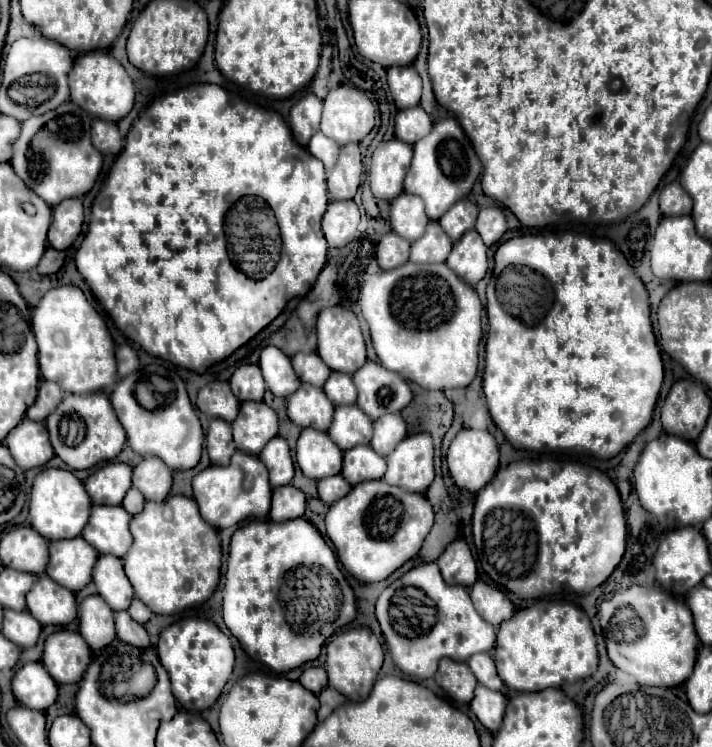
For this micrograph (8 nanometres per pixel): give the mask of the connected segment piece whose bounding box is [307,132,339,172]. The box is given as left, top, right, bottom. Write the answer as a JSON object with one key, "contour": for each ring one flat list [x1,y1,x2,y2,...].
{"contour":[[317,132,311,142,309,142,309,152,319,158,325,164,325,170,329,172,335,166,335,160,339,156,339,144,335,144,335,140,327,138,323,132]]}

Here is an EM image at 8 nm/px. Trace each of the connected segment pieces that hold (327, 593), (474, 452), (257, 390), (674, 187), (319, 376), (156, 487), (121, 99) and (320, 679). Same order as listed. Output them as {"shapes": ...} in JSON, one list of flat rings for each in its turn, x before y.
{"shapes":[[[305,518,287,520,283,524,273,520,253,520,237,528,229,546,223,588,223,620,253,660,261,660,279,674,299,668,301,664,315,660,323,642,341,626,349,624,355,614,355,596,339,570,337,556,311,522]],[[461,430,447,450,449,472,459,488,479,492,497,472,499,446,487,430]],[[245,364,239,366,231,376,231,390,239,402,245,400,263,400,263,394,267,390,265,380,261,376,261,368,257,364]],[[679,182,667,184,659,194,659,202,661,202,661,214,663,216,691,214,691,208,693,208,691,196,685,192,685,188]],[[311,352,311,354,295,354,291,358,293,362,293,368,297,372,297,376,307,382,307,384,313,384,313,386,323,386,327,376,331,374,331,370,327,368,327,364,323,364,323,360,319,358,317,352]],[[149,456,133,468,133,486,153,502,163,502,171,490,173,472,157,456]],[[105,50,87,52,75,58,75,66,69,72,69,88,71,88,71,102,79,104,85,112,101,118,119,122,127,116,133,108,135,100,135,86,125,68]],[[311,666,311,668,305,668,299,682,311,690,313,694,319,694,325,686,327,686,327,672,323,666]]]}

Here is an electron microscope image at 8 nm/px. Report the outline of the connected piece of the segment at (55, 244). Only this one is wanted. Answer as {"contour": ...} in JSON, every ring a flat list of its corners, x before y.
{"contour":[[77,198,63,200,53,208,53,220,49,228,49,244,55,250,67,250,79,236,83,226,83,204]]}

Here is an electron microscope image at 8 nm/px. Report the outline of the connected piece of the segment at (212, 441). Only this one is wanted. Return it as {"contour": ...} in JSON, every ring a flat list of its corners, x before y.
{"contour":[[211,420,209,424,209,432,207,432,207,452,211,458,211,464,229,464,233,452,235,452,235,444,233,444,233,436,231,436,231,424,227,424,225,420]]}

